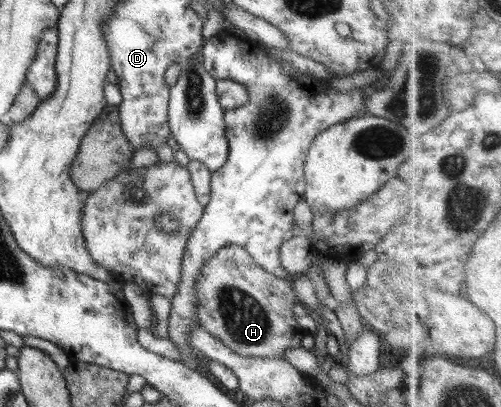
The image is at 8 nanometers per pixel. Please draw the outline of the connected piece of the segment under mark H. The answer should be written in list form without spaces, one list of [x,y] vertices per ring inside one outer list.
[[[237,245],[225,246],[205,261],[195,279],[195,294],[195,310],[199,323],[233,352],[255,358],[283,359],[287,350],[301,347],[301,338],[306,332],[299,326],[293,314],[297,300],[290,279],[279,278],[261,268],[245,248]]]

